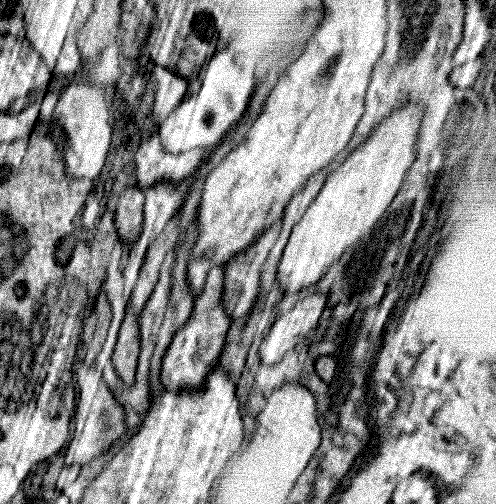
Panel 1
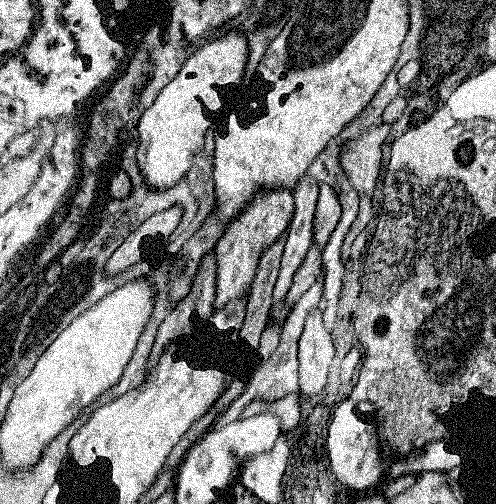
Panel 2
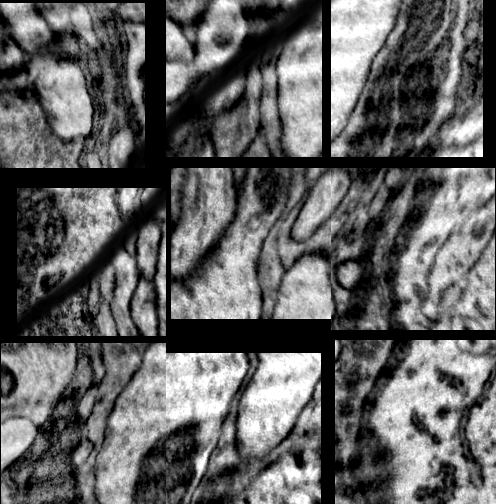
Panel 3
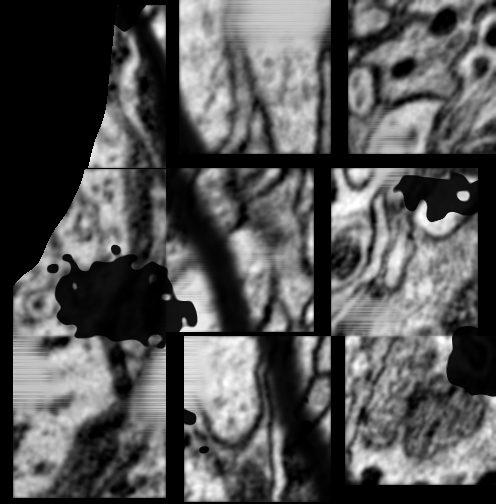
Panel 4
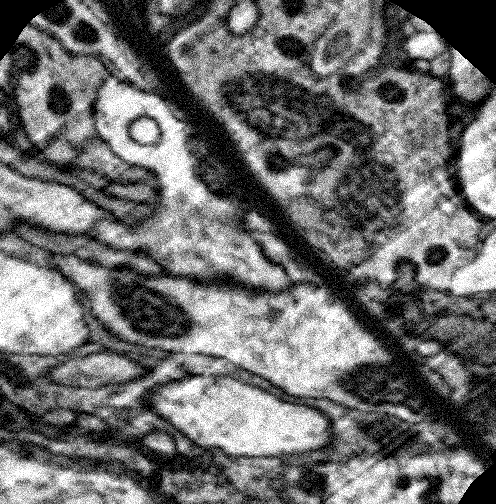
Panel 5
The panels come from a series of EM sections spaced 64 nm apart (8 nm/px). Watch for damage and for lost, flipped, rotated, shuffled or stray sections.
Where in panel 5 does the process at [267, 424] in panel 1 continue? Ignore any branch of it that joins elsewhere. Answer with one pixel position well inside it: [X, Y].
[213, 412]

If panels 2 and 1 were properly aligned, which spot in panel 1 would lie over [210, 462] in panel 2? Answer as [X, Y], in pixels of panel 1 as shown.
[222, 101]

